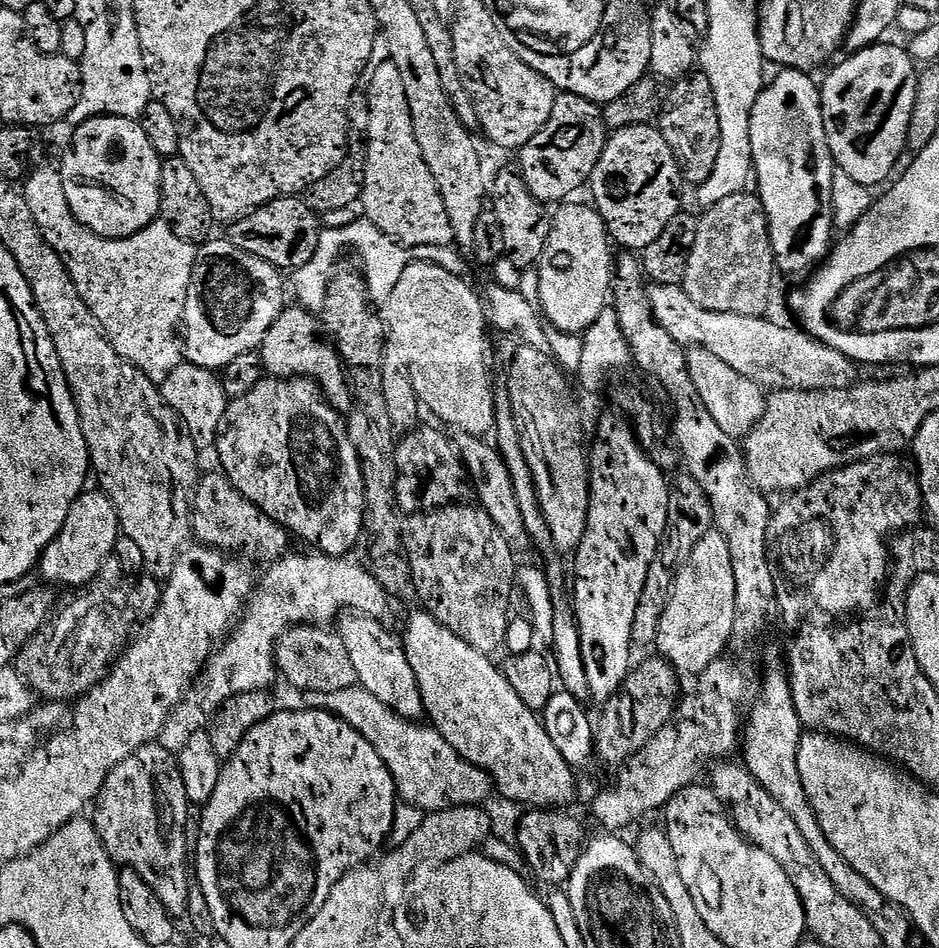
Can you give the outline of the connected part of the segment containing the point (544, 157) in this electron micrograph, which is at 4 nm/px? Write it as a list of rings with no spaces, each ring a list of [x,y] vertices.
[[[564,90],[557,95],[546,126],[542,126],[542,130],[519,149],[518,172],[533,199],[544,206],[556,206],[575,197],[572,195],[591,181],[592,171],[594,166],[598,166],[598,158],[602,158],[605,143],[603,107]]]

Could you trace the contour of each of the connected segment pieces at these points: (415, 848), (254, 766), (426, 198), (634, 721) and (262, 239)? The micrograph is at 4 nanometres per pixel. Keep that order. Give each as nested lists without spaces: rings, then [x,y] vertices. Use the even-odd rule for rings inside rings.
[[[465,806],[462,808],[442,809],[440,812],[429,812],[424,821],[378,864],[382,882],[382,906],[384,912],[391,914],[400,904],[406,886],[419,868],[445,864],[463,856],[475,853],[489,839],[492,820],[480,808]]]
[[[316,710],[311,713],[312,720],[308,716],[279,716],[273,714],[265,718],[265,720],[254,726],[252,730],[243,738],[241,745],[238,746],[231,759],[221,767],[220,777],[218,778],[218,786],[214,790],[214,794],[208,799],[207,804],[203,805],[202,812],[204,817],[198,824],[198,834],[210,834],[210,832],[218,832],[222,830],[242,808],[246,808],[250,802],[258,802],[258,792],[256,788],[281,788],[284,796],[288,800],[296,800],[296,804],[300,807],[300,812],[306,819],[312,823],[312,832],[320,839],[320,844],[324,848],[329,848],[332,852],[340,852],[340,856],[344,859],[344,868],[351,870],[361,867],[380,847],[384,844],[384,839],[388,836],[388,824],[392,824],[396,820],[396,806],[398,807],[398,797],[395,788],[395,782],[391,778],[391,772],[383,764],[381,758],[375,753],[374,746],[366,739],[361,732],[356,732],[345,720],[339,720],[338,717],[330,712]]]
[[[387,62],[388,64],[377,63],[375,65],[376,73],[372,76],[372,81],[368,84],[368,128],[366,127],[366,151],[368,154],[368,165],[366,166],[366,178],[364,179],[364,195],[362,197],[362,205],[364,204],[363,215],[372,221],[372,224],[382,230],[387,236],[391,236],[393,240],[405,245],[416,248],[444,248],[447,244],[453,243],[452,227],[450,226],[450,218],[444,212],[444,203],[442,196],[430,174],[426,162],[422,158],[422,150],[418,146],[418,138],[414,134],[414,122],[410,114],[410,104],[406,98],[406,82],[402,82],[402,74],[398,70],[395,62]]]
[[[653,656],[636,667],[625,677],[619,691],[605,701],[602,714],[594,724],[593,749],[598,760],[621,767],[635,753],[650,742],[662,726],[675,712],[681,692],[678,684],[679,675],[663,657]]]
[[[287,196],[256,208],[248,216],[229,225],[226,240],[236,249],[254,254],[271,264],[290,266],[289,269],[295,270],[305,265],[316,253],[322,231],[318,220],[317,213],[310,211],[301,197]]]

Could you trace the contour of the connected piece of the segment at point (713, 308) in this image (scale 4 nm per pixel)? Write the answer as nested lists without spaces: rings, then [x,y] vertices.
[[[743,191],[707,207],[705,215],[699,217],[697,228],[693,231],[694,240],[681,287],[696,307],[706,312],[759,317],[767,313],[764,311],[772,296],[772,272],[774,273],[772,244],[768,241],[768,220],[764,217],[764,209],[755,195],[748,195]]]

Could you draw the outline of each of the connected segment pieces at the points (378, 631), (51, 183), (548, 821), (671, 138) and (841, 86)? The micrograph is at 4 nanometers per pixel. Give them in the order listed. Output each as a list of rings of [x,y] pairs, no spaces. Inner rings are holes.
[[[348,614],[339,621],[338,635],[350,654],[350,662],[354,662],[359,687],[374,694],[374,698],[378,698],[378,702],[382,702],[386,707],[392,709],[398,717],[412,722],[425,715],[419,686],[403,649],[398,647],[397,641],[395,644],[388,637],[388,632],[382,625],[384,624],[379,619]]]
[[[54,167],[40,168],[34,172],[27,177],[28,184],[25,183],[23,189],[26,203],[44,237],[44,243],[50,245],[64,260],[74,291],[92,312],[115,355],[130,364],[137,373],[145,372],[153,380],[153,385],[163,384],[164,379],[182,362],[178,329],[184,319],[188,287],[192,281],[192,265],[196,263],[193,245],[178,238],[171,226],[163,222],[146,226],[125,240],[105,240],[103,236],[95,236],[90,229],[79,224],[68,209],[68,199],[64,197],[60,185],[59,171]],[[124,279],[133,279],[132,288],[128,284],[119,284],[119,280]]]
[[[528,810],[516,828],[515,847],[524,855],[527,871],[550,887],[567,885],[580,853],[584,850],[584,828],[572,816],[559,816],[556,810]]]
[[[701,72],[675,81],[671,88],[661,103],[658,127],[679,162],[681,179],[687,185],[699,186],[708,180],[718,158],[719,120],[713,90],[708,78]]]
[[[879,42],[851,53],[819,85],[822,118],[825,120],[826,142],[835,167],[845,172],[854,182],[867,186],[880,184],[892,172],[892,167],[905,154],[908,147],[907,131],[910,130],[911,111],[914,108],[917,61],[907,56],[896,44]]]

